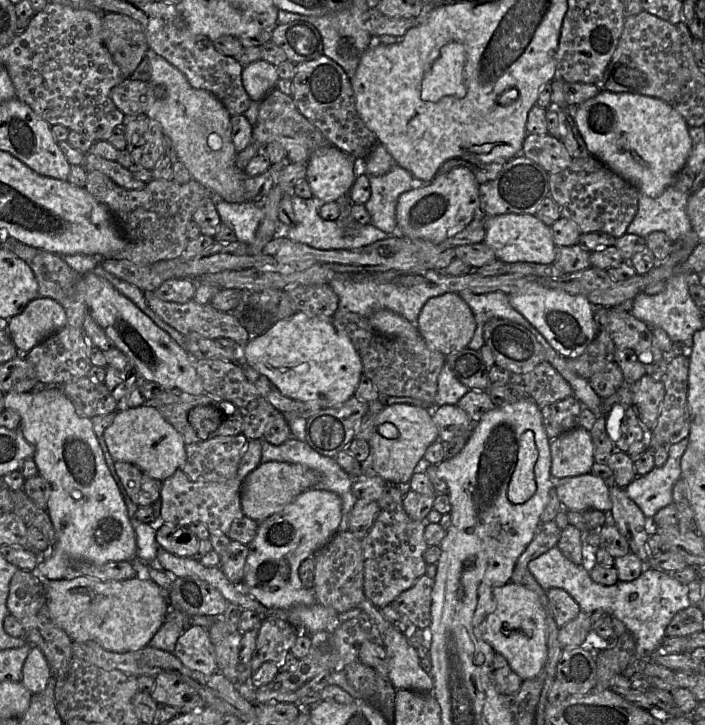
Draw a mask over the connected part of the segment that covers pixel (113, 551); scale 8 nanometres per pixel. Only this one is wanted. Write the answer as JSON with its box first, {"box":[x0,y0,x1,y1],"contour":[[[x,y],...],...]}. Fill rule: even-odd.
{"box":[4,381,137,580],"contour":[[[38,381],[36,388],[30,392],[16,393],[8,392],[4,394],[4,408],[7,410],[13,410],[17,412],[21,418],[20,429],[25,440],[34,447],[34,454],[32,460],[37,466],[38,475],[41,475],[50,485],[50,495],[47,502],[47,514],[50,517],[52,525],[55,530],[55,543],[51,545],[50,550],[46,553],[46,558],[44,560],[39,560],[36,565],[35,571],[44,580],[63,580],[63,579],[73,579],[82,574],[76,570],[76,562],[78,561],[88,561],[97,565],[105,564],[110,561],[133,561],[137,558],[137,545],[136,545],[136,535],[135,531],[131,525],[128,517],[127,507],[121,496],[119,488],[115,483],[109,468],[106,464],[105,457],[103,455],[102,449],[99,445],[97,437],[93,430],[93,425],[90,419],[82,417],[77,414],[72,402],[56,387],[43,387],[43,385]]]}

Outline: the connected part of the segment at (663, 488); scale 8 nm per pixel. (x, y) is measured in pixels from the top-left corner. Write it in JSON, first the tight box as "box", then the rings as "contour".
{"box":[624,437,688,518],"contour":[[[688,437],[668,448],[668,459],[664,465],[655,466],[650,472],[637,476],[624,488],[627,496],[642,510],[646,518],[672,503],[672,490],[681,478],[681,458],[687,448]]]}

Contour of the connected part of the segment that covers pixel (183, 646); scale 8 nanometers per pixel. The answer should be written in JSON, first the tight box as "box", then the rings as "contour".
{"box":[173,625,220,675],"contour":[[[188,625],[177,639],[173,654],[184,666],[204,675],[220,672],[208,631],[201,626]]]}

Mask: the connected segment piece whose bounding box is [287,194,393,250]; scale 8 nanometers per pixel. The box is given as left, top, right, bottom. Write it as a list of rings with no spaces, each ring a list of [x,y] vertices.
[[[291,194],[291,199],[296,222],[294,226],[289,227],[287,238],[293,242],[303,243],[320,250],[352,250],[393,236],[391,233],[383,232],[371,224],[357,228],[357,234],[345,234],[336,221],[321,218],[319,205],[314,196],[311,199],[304,199]]]

